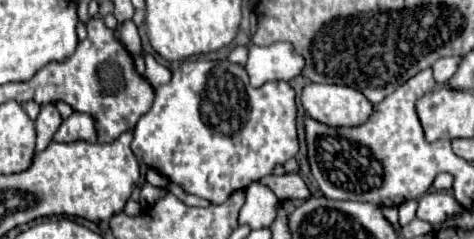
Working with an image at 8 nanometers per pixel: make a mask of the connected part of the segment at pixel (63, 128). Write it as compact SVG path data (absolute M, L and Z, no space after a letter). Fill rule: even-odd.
M72 112L54 134L54 142L76 142L76 140L90 140L96 142L96 128L94 120L88 114Z

